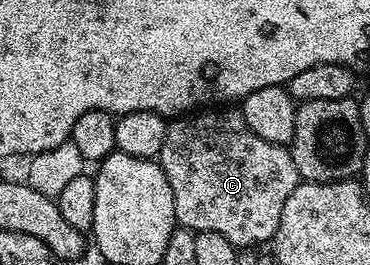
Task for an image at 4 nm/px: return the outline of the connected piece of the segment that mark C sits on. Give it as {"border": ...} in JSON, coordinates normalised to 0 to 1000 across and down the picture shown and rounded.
{"border":[[[527,419],[486,438],[465,453],[446,494],[446,540],[435,540],[424,615],[441,634],[468,721],[473,830],[492,860],[527,879],[586,872],[641,932],[689,932],[678,925],[730,913],[759,842],[759,781],[770,781],[770,751],[781,751],[814,694],[784,558],[705,525],[668,475],[654,423],[570,423],[581,419]]]}

